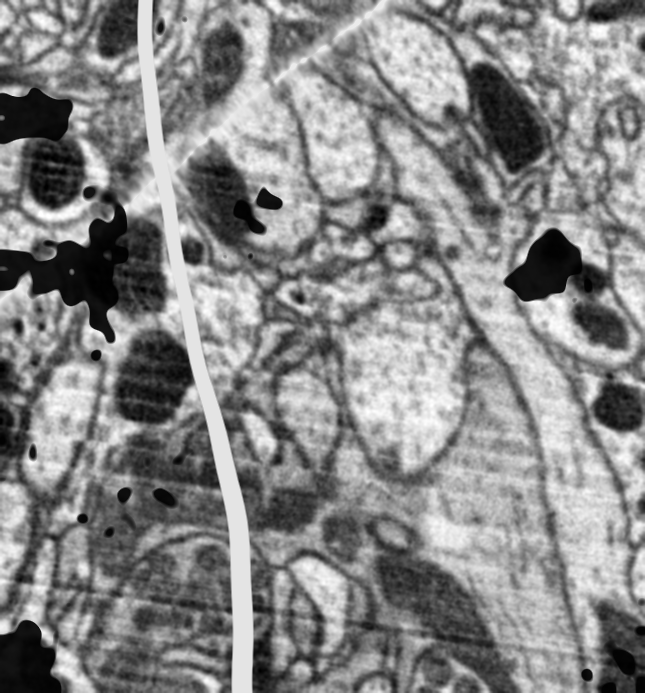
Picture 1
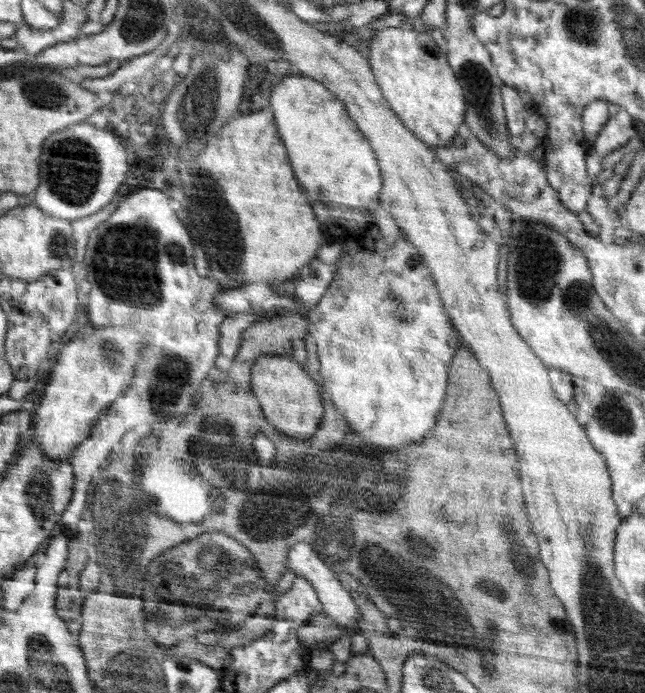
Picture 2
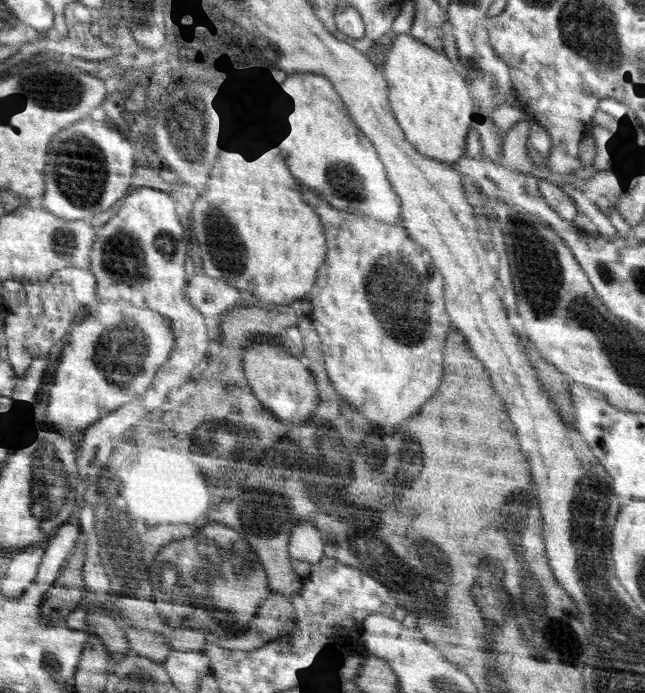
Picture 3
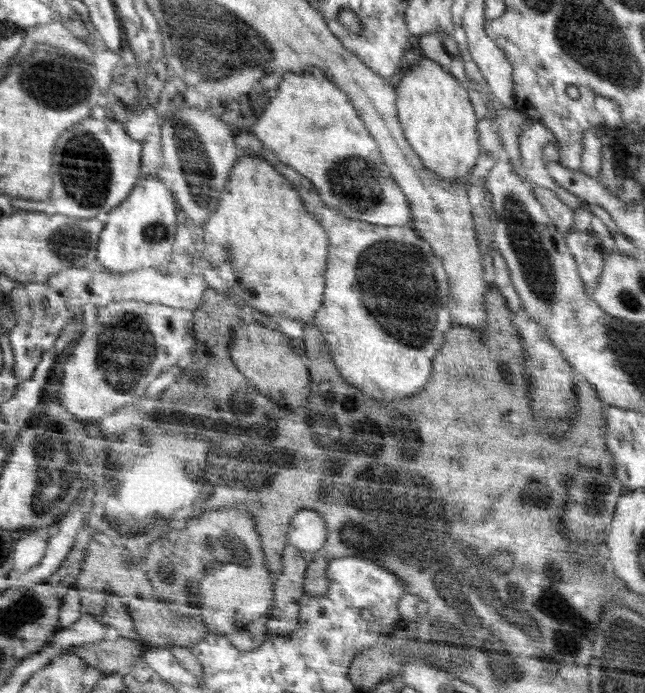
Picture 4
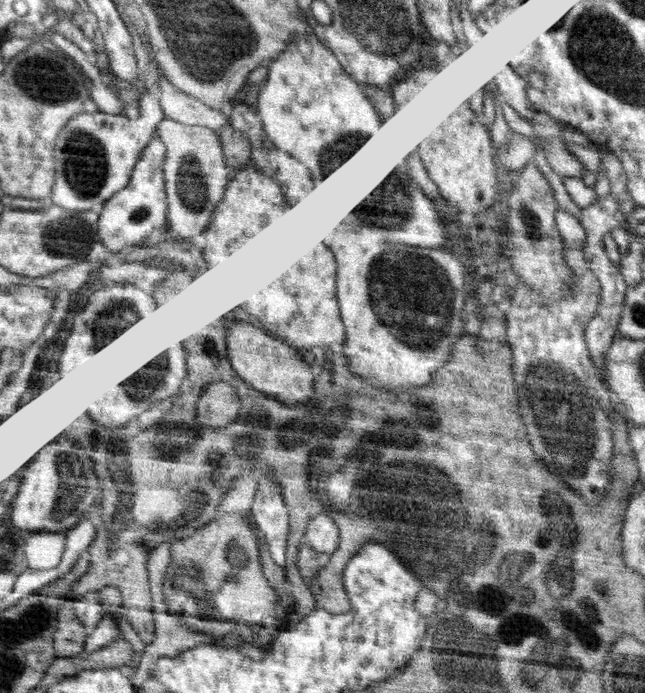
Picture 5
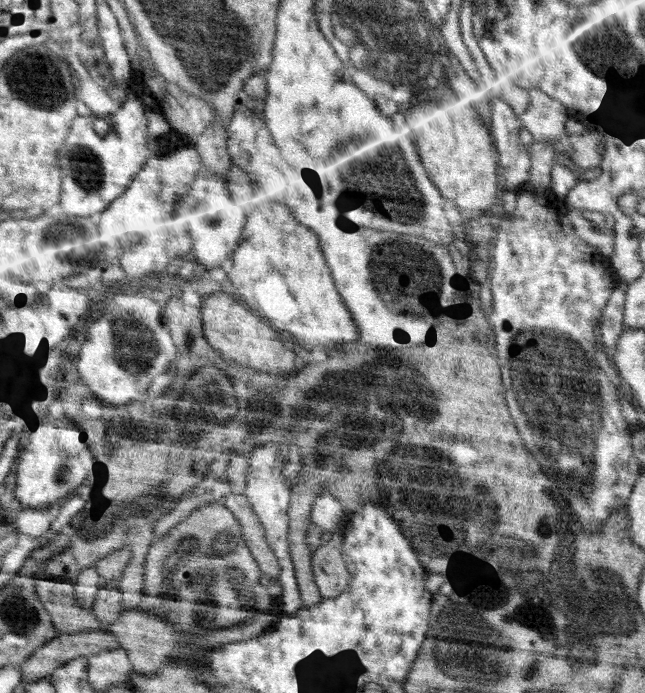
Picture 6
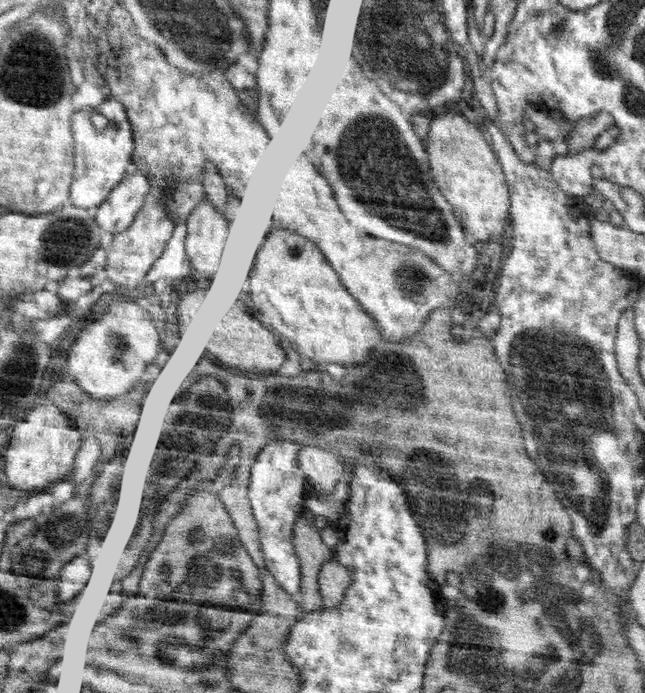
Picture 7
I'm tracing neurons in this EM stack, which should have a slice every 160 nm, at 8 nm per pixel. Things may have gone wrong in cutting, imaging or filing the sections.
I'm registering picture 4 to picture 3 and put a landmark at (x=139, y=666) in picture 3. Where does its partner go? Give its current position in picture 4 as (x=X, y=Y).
(x=139, y=666)

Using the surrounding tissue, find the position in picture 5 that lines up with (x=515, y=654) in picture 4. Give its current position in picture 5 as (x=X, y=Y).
(x=521, y=661)

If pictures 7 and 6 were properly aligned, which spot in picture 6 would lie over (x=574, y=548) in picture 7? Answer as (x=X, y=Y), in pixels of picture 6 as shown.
(x=571, y=543)

